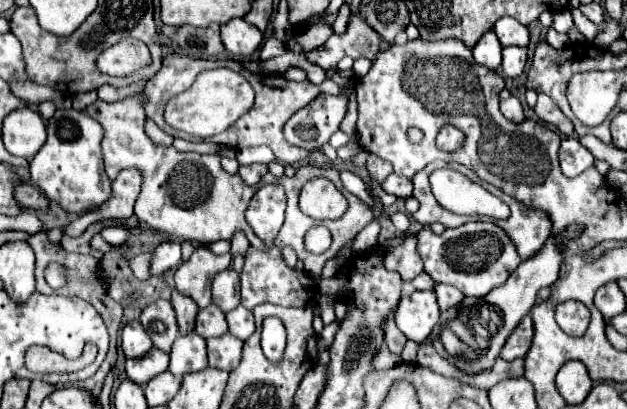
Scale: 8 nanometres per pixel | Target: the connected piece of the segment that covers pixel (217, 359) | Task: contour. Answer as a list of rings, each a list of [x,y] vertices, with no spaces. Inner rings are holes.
[[[232,334],[208,340],[208,364],[212,368],[230,372],[240,364],[240,354],[242,354],[242,342],[232,338]]]

